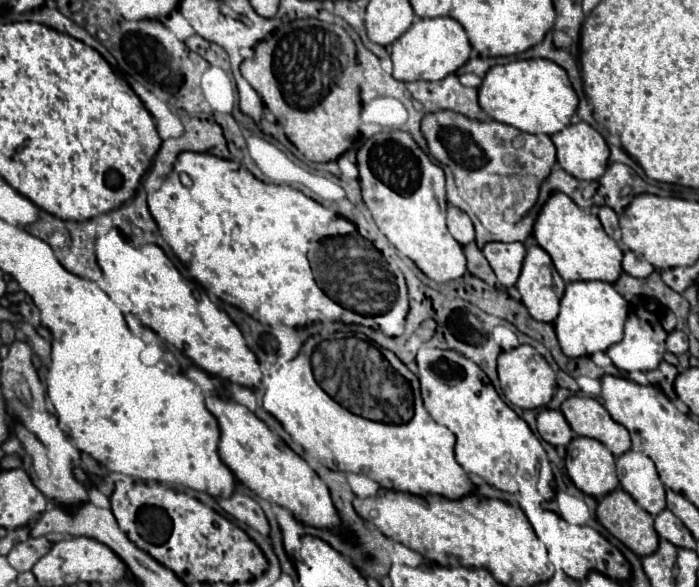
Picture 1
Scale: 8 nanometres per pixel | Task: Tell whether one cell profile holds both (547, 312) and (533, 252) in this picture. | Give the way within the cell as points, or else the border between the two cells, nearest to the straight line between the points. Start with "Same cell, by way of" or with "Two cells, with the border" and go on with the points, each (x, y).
Same cell, by way of (528, 293), (528, 270)

